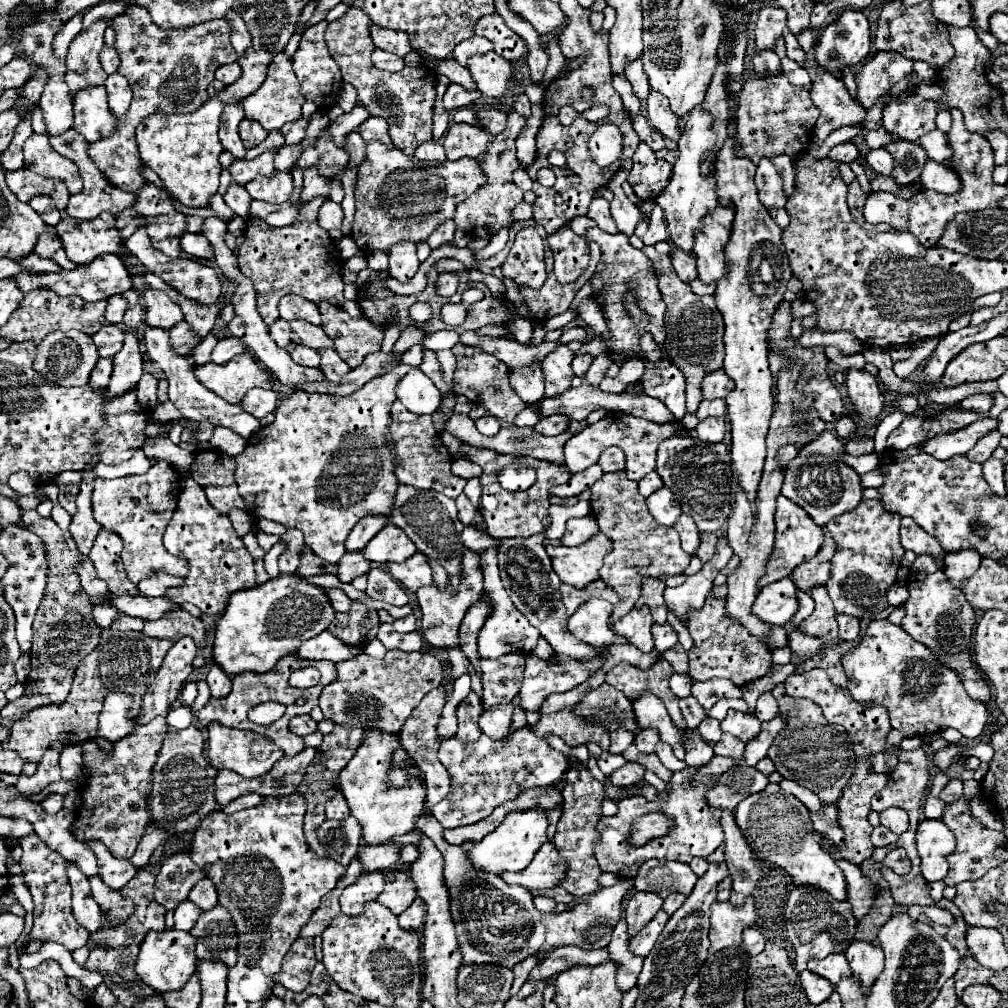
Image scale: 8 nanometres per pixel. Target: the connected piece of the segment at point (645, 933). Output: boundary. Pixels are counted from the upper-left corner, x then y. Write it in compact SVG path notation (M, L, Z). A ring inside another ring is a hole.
M661 909L661 911L653 917L653 921L649 921L635 937L631 937L631 941L629 941L629 951L635 953L635 955L639 955L639 957L647 957L667 921L669 921L669 915Z

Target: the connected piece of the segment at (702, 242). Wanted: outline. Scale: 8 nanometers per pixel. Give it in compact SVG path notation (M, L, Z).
M717 205L703 217L701 227L695 233L693 253L697 257L697 273L703 283L717 283L727 273L725 243L729 241L733 215L735 211L731 205Z

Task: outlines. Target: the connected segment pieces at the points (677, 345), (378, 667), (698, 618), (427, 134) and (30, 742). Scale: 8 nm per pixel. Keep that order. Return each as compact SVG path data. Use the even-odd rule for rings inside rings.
M667 255L651 257L655 273L659 277L659 291L663 293L663 301L667 301L667 341L663 347L653 343L653 337L641 337L641 351L653 363L661 361L663 355L669 355L673 363L683 371L687 379L687 413L695 413L701 395L701 379L719 369L723 365L723 317L715 307L715 299L711 295L695 295L689 283L681 281L673 267L669 265Z
M399 649L387 651L385 657L375 659L367 653L359 653L349 661L337 665L337 679L329 683L321 697L319 707L327 719L337 725L361 725L361 729L385 729L401 731L405 719L421 703L421 699L443 683L445 671L437 657L431 653L415 651L405 653Z
M709 591L707 601L701 609L689 609L687 627L693 637L693 647L689 651L689 677L695 681L709 681L713 677L723 677L723 679L731 679L737 687L743 687L763 677L773 665L769 647L763 645L757 637L751 637L747 629L725 611L725 599L715 597L713 591ZM729 647L731 647L731 659L729 659ZM719 655L723 655L723 659L727 661L713 663L719 661L715 659Z
M349 7L345 15L329 23L325 31L325 41L331 57L339 65L345 83L357 89L359 103L369 109L371 115L383 117L389 125L389 137L397 149L405 155L413 155L415 149L431 139L431 117L435 103L435 71L427 65L403 67L399 73L387 73L373 65L371 53L375 45L369 37L369 15L357 7Z
M101 631L99 645L87 657L81 659L81 665L77 665L73 677L73 691L65 699L65 703L37 707L19 721L15 721L7 739L7 747L11 751L17 751L24 762L38 764L49 741L59 739L65 743L71 741L71 745L79 745L83 741L93 739L97 733L97 717L103 709L103 701L109 691L133 691L133 697L139 697L135 698L136 701L128 712L128 718L134 719L140 713L141 697L145 695L145 689L151 685L171 645L173 641L169 639L151 639L141 631Z

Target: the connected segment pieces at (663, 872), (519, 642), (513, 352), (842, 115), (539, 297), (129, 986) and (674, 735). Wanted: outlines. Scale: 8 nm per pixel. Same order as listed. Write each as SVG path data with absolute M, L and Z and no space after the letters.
M649 859L639 867L633 881L637 891L651 891L665 899L669 893L689 895L697 883L697 875L685 863Z
M497 545L489 547L487 551L481 553L481 567L485 573L485 595L493 605L493 611L489 615L489 621L485 621L479 637L477 637L477 645L479 645L479 657L483 659L493 659L493 657L501 657L505 653L525 653L529 655L531 649L537 645L539 633L537 629L519 613L519 609L513 605L513 601L509 599L509 595L505 593L501 579L499 579L499 569L497 569Z
M473 331L461 333L461 343L487 349L487 353L497 355L509 369L525 367L525 365L533 365L533 363L541 363L549 351L553 351L553 349L559 347L559 343L555 343L555 341L541 343L541 345L521 345L521 343L509 341L509 339L477 337Z
M821 71L813 77L809 93L813 95L813 103L821 111L813 129L815 145L821 145L831 131L843 125L859 125L865 119L867 111L861 107L861 103L853 101L843 81L837 81L827 71Z
M589 243L589 265L585 269L585 273L569 283L569 285L561 285L555 283L555 275L553 275L553 255L547 247L546 270L549 271L549 279L541 289L519 289L519 293L525 297L535 321L545 323L547 319L551 319L553 315L559 315L563 311L569 309L573 297L577 295L577 291L585 285L585 281L589 281L589 277L595 273L595 267L599 263L599 249L597 243Z
M95 945L91 947L89 959L83 967L89 971L99 971L103 975L103 983L113 991L117 1001L133 1007L133 1003L155 995L155 989L145 985L135 973L137 953L139 945L121 945L117 949Z
M641 693L633 701L633 713L635 713L635 721L637 721L639 729L655 727L659 731L661 741L665 741L669 745L683 743L685 731L681 731L673 725L673 721L669 719L669 715L665 711L663 701L659 697L655 697L653 693Z

